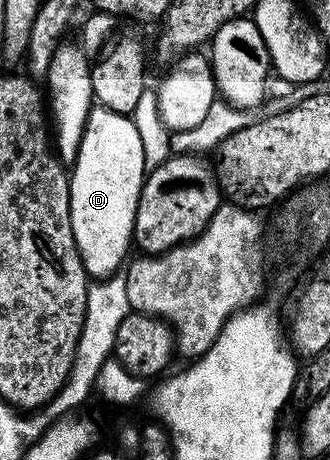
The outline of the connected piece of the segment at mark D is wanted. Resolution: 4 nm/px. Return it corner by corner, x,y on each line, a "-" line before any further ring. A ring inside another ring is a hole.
95,105
87,114
87,124
81,137
79,156
69,171
71,181
71,219
76,248
83,259
84,269
91,277
108,277
120,270
123,258
126,260
127,246
133,243
135,214
139,212
139,194
143,188
145,168
141,137
134,121
126,115
118,115
109,109

